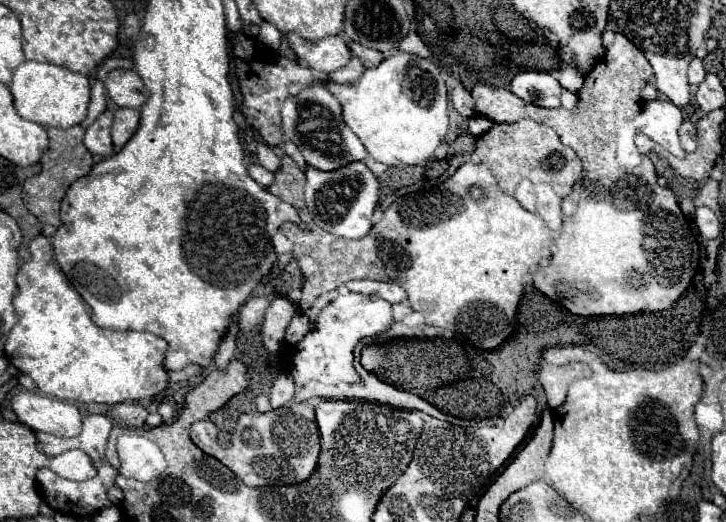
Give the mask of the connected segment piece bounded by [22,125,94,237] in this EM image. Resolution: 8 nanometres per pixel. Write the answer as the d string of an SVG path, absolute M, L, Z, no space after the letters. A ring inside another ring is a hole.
M74 125L74 127L68 127L68 129L50 127L48 137L50 137L50 147L42 155L42 161L40 161L42 163L42 173L24 181L22 199L24 199L24 205L28 207L28 211L40 219L40 223L44 227L44 235L52 237L62 223L60 221L60 203L62 203L62 197L64 197L66 189L70 187L70 183L84 177L92 169L94 159L92 159L92 153L82 143L84 129L80 125Z

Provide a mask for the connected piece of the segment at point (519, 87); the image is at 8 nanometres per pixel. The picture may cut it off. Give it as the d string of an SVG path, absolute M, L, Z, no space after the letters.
M542 71L518 73L512 79L510 89L514 95L524 99L526 103L548 107L548 109L560 107L562 85L550 73L542 73Z

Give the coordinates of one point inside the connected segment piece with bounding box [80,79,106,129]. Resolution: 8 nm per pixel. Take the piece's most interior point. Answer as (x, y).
(98, 98)

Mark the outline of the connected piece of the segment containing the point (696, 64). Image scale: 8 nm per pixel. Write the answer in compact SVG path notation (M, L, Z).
M694 57L694 59L690 61L690 67L688 67L688 81L690 81L692 85L700 85L700 83L704 81L704 77L706 77L704 65L702 65L702 61L700 61L698 57Z

